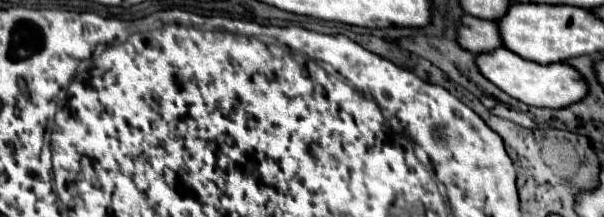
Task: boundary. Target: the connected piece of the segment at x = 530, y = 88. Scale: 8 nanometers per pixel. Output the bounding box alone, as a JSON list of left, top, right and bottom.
[476,47,586,109]

